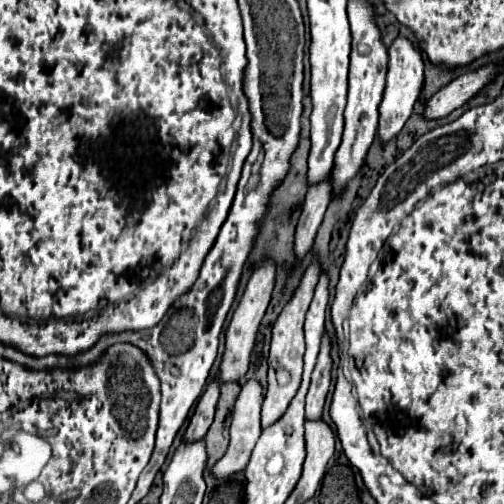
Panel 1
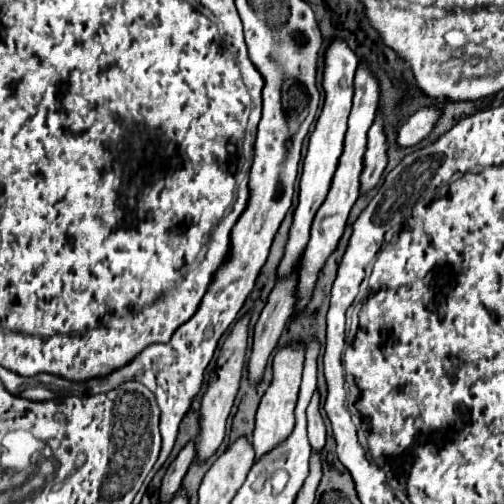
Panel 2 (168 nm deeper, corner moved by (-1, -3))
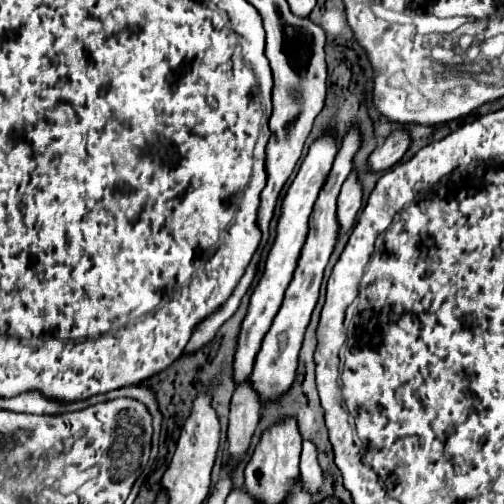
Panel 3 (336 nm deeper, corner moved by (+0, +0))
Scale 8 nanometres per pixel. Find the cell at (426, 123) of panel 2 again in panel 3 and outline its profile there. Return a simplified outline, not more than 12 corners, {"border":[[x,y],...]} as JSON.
{"border":[[394,131],[368,157],[368,171],[394,167],[410,145],[406,131]]}

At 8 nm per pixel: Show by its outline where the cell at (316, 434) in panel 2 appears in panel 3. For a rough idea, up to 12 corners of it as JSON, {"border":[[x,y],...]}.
{"border":[[302,443],[300,481],[310,495],[324,485],[314,443]]}

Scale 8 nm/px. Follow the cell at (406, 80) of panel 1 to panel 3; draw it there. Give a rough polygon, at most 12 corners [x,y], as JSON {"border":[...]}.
{"border":[[356,175],[344,181],[338,197],[338,237],[354,225],[362,187]]}

